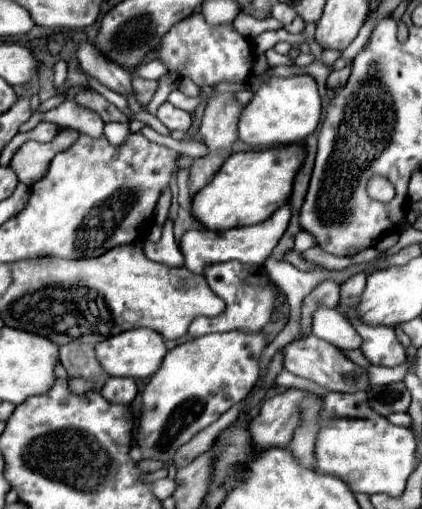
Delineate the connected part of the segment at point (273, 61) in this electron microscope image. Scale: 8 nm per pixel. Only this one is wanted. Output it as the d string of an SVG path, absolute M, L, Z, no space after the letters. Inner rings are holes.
M268 49L265 52L266 59L268 59L268 65L270 67L278 67L278 65L292 65L292 59L288 59L286 55L280 55L276 53L275 49Z

